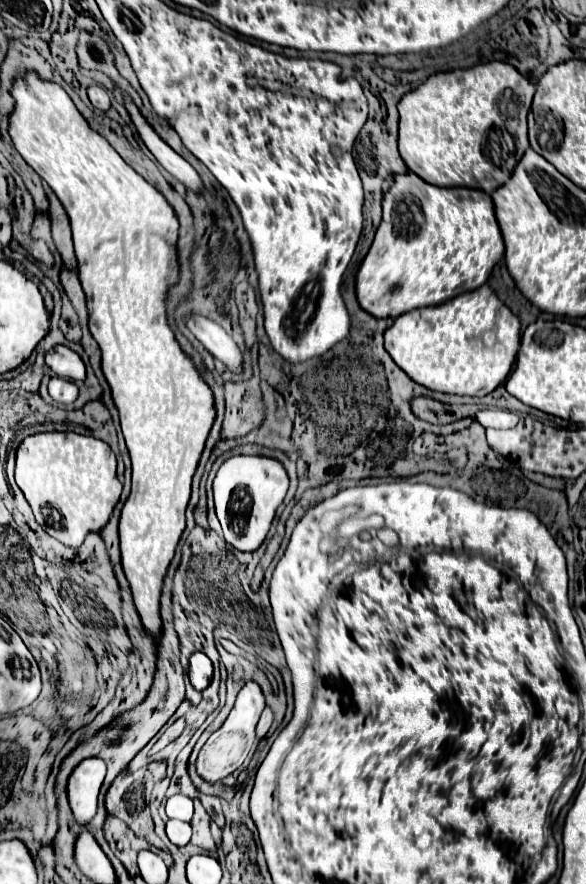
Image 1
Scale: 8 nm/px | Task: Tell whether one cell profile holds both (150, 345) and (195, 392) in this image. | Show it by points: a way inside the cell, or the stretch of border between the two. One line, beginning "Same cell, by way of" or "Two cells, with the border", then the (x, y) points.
Same cell, by way of (167, 370)

